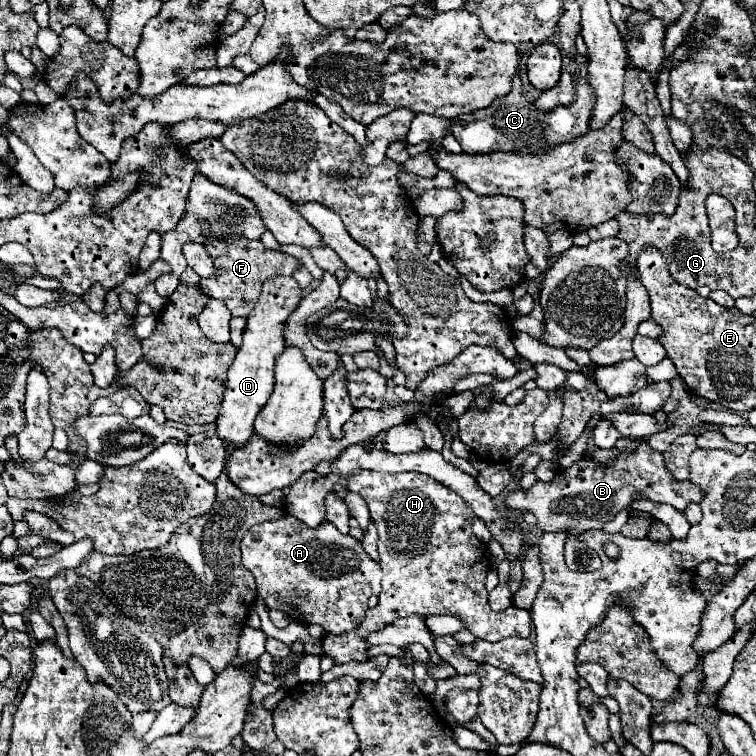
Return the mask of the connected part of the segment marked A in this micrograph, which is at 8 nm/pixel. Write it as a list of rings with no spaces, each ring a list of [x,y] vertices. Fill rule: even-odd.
[[[284,515],[278,521],[268,521],[262,525],[254,525],[242,539],[242,563],[254,575],[258,585],[258,595],[266,601],[268,609],[278,609],[288,617],[300,623],[316,623],[326,633],[346,633],[354,631],[358,623],[364,619],[368,609],[368,597],[380,593],[382,571],[380,565],[362,549],[360,541],[342,535],[330,521],[320,523],[318,527],[308,527],[300,519],[292,515]]]

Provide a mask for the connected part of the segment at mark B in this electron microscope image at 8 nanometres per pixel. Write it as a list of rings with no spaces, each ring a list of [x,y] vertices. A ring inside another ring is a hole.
[[[642,443],[638,447],[636,453],[632,455],[618,455],[616,459],[616,465],[608,467],[608,465],[602,465],[598,467],[596,463],[586,463],[586,459],[580,459],[576,461],[572,467],[566,469],[558,469],[554,479],[544,483],[544,481],[536,481],[528,491],[524,489],[514,489],[506,495],[504,503],[506,503],[506,509],[512,517],[518,517],[522,513],[534,513],[536,519],[538,519],[538,529],[540,531],[568,531],[568,543],[566,543],[566,551],[568,551],[568,545],[576,547],[574,541],[580,541],[576,539],[582,531],[588,531],[588,529],[602,529],[604,523],[608,523],[616,513],[620,513],[622,509],[628,509],[628,505],[638,499],[638,497],[648,497],[656,503],[668,503],[672,507],[676,507],[678,511],[684,511],[688,507],[688,503],[700,503],[702,501],[702,489],[694,487],[694,483],[690,481],[684,481],[684,483],[674,483],[674,479],[670,477],[670,473],[666,471],[666,465],[662,463],[662,453],[654,451],[648,443]]]

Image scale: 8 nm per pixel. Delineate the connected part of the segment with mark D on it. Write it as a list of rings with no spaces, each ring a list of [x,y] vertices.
[[[274,277],[262,285],[262,295],[254,311],[248,315],[244,343],[228,369],[224,401],[216,417],[216,433],[224,441],[224,447],[242,449],[254,435],[254,419],[274,389],[274,363],[276,357],[284,351],[284,321],[298,307],[300,299],[302,291],[298,289],[294,277]]]

